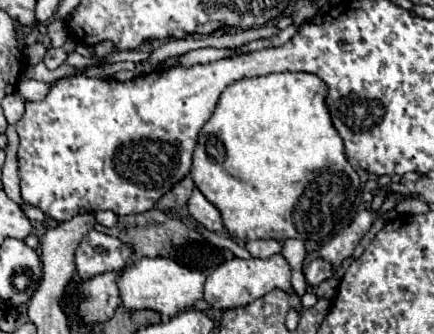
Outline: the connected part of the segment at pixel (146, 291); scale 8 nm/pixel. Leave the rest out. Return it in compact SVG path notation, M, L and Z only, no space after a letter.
M164 256L142 258L136 264L126 266L118 278L124 308L128 310L150 308L166 316L176 316L180 312L186 312L194 306L196 300L202 300L204 282L206 274L202 270L180 266L174 258L164 258Z

